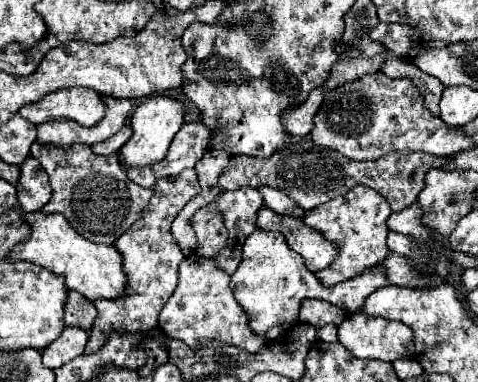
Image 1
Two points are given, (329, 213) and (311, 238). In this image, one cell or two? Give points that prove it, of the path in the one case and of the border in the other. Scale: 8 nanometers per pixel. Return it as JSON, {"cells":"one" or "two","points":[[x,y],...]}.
{"cells":"two","points":[[303,218],[303,221],[309,227],[318,229],[322,236],[334,241],[334,244],[337,244],[339,248]]}

